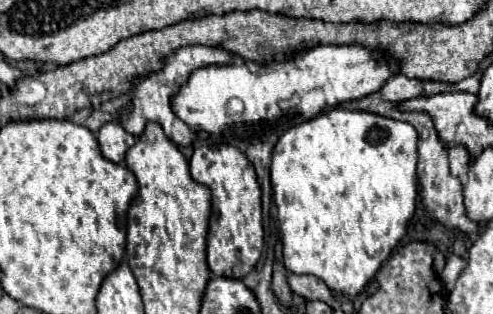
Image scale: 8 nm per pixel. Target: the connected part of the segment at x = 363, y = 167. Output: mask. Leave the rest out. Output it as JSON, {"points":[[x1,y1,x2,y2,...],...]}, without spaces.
{"points":[[332,109,328,113,322,113,320,117,314,117,306,123,300,123,286,131,274,151,272,151,272,165,270,165,270,177,272,177,272,189,274,189,274,203,278,207,278,221,280,221,280,235,284,239,284,265,292,273,308,273,320,277,332,291,352,295,356,297,366,283,376,275,380,265,390,257,390,251,404,239,410,219,416,213,416,201,418,201,418,133,416,129,406,121,396,121,390,117,376,115,372,111,358,111,358,109]]}

